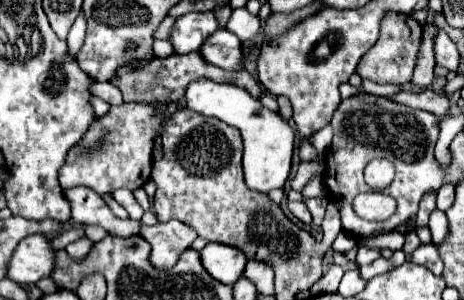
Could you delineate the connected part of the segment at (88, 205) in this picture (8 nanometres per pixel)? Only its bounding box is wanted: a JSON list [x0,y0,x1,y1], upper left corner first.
[66,186,140,238]

